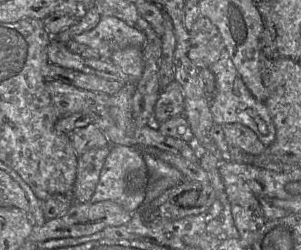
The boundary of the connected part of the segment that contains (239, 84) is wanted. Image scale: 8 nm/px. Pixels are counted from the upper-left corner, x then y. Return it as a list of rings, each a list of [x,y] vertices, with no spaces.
[[[225,48],[221,51],[219,59],[209,68],[216,81],[216,89],[211,97],[211,113],[215,123],[217,125],[234,122],[242,123],[254,130],[264,142],[272,143],[276,129],[268,108],[265,102],[257,100],[246,87]]]

